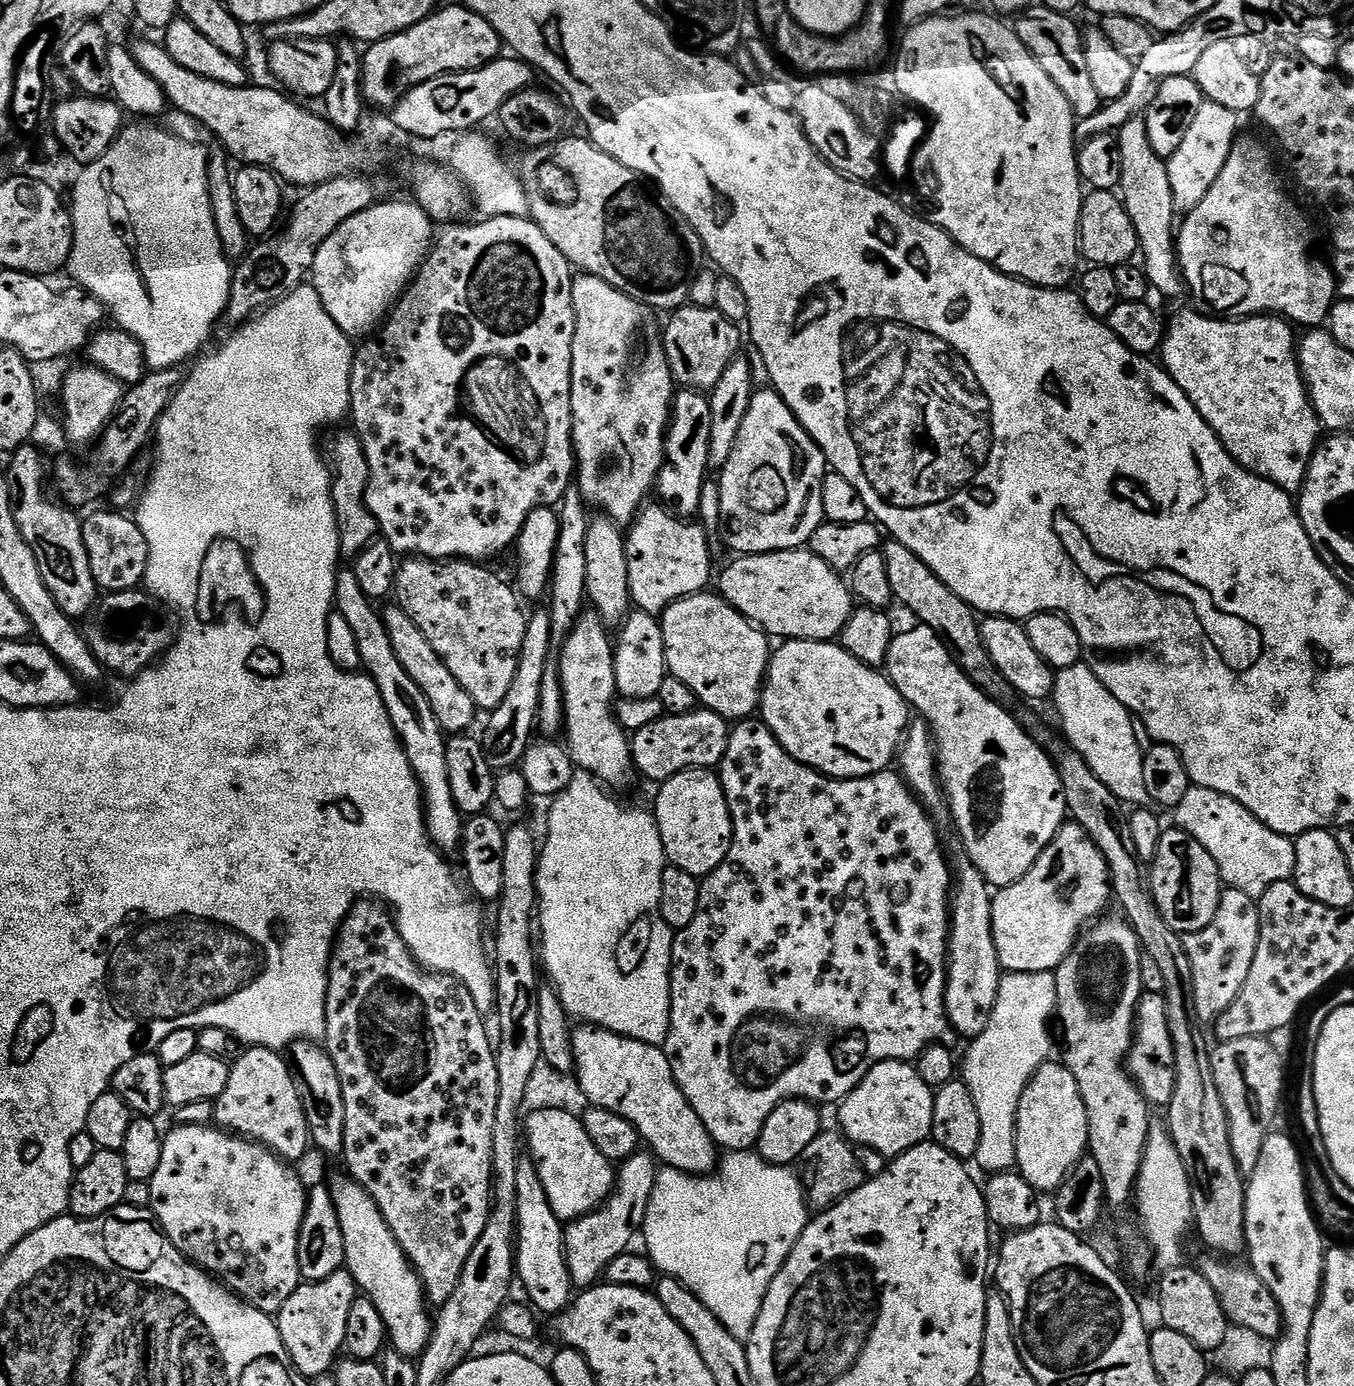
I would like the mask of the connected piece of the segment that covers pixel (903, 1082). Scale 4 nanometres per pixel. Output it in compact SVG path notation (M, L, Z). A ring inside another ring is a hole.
M883 1060L869 1070L866 1078L862 1078L862 1082L845 1100L839 1101L839 1108L839 1127L853 1145L870 1146L870 1150L878 1150L878 1154L886 1158L895 1158L903 1152L910 1151L914 1146L925 1143L931 1137L934 1122L934 1090L926 1082L922 1082L911 1063L903 1060Z

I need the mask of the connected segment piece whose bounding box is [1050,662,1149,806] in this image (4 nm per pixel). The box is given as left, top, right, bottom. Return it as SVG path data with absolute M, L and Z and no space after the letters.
M1081 662L1059 669L1056 672L1056 688L1052 691L1050 700L1051 703L1056 703L1056 712L1060 715L1059 731L1068 745L1082 754L1086 766L1098 774L1098 782L1103 782L1110 794L1117 796L1125 806L1147 805L1145 749L1140 748L1141 733L1137 721L1133 713L1122 706L1122 702L1118 702L1118 698L1114 698L1106 686L1102 686L1091 664Z

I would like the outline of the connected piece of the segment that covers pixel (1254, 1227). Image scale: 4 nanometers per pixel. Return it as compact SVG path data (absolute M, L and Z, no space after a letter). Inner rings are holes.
M1279 1130L1273 1131L1262 1146L1262 1158L1258 1158L1258 1166L1254 1166L1246 1180L1246 1256L1252 1259L1252 1271L1267 1286L1270 1294L1274 1294L1280 1313L1284 1316L1283 1333L1274 1344L1280 1356L1303 1357L1308 1351L1310 1326L1320 1305L1320 1287L1324 1284L1326 1243L1323 1238L1322 1229L1310 1207L1300 1149L1291 1135L1284 1133L1283 1136Z

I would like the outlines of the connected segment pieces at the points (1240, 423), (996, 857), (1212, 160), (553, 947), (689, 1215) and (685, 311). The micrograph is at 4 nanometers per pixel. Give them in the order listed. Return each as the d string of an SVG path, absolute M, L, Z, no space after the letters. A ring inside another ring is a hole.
M1199 310L1180 312L1172 321L1169 319L1166 324L1162 345L1162 353L1164 352L1162 367L1164 371L1168 373L1170 379L1184 391L1186 398L1190 398L1194 410L1198 410L1198 414L1202 414L1202 418L1215 430L1216 436L1222 442L1225 450L1228 451L1247 472L1252 472L1264 480L1269 480L1272 484L1279 486L1284 492L1296 494L1299 493L1300 489L1304 486L1304 479L1308 473L1312 455L1316 453L1316 449L1321 443L1322 435L1320 436L1320 432L1322 433L1322 425L1318 414L1314 410L1312 400L1308 397L1308 385L1304 383L1304 375L1300 373L1298 336L1295 336L1292 331L1294 331L1293 325L1275 314L1245 316L1243 320L1229 320L1227 318L1213 318Z
M915 626L909 632L897 631L893 635L890 642L890 650L888 651L888 659L886 661L886 675L892 681L892 685L900 691L902 698L908 704L909 709L920 711L919 719L930 729L934 741L934 751L936 753L936 767L940 774L940 782L946 797L947 811L952 811L952 816L956 819L956 828L960 831L960 840L964 843L967 859L972 861L978 871L984 875L985 880L993 889L999 890L1009 888L1014 882L1018 882L1028 871L1030 866L1034 866L1034 862L1038 862L1038 858L1042 854L1042 850L1046 850L1046 846L1050 846L1050 842L1060 833L1060 829L1066 823L1068 816L1068 807L1066 806L1066 794L1062 782L1058 778L1058 770L1052 765L1052 759L1048 753L1044 751L1040 745L1034 743L1028 737L1028 732L1020 724L1019 719L1015 715L1011 716L1007 712L1003 703L991 700L984 691L976 685L975 682L968 677L965 672L960 669L959 664L952 658L952 653L940 641L940 636L933 628L925 628L923 626Z
M1205 100L1198 110L1194 122L1190 122L1190 130L1186 130L1186 138L1166 163L1170 174L1170 190L1174 194L1174 206L1177 213L1187 214L1210 194L1210 186L1222 174L1222 166L1226 166L1226 158L1230 158L1230 150L1236 145L1241 117L1234 110L1226 110L1226 106L1218 106L1218 102Z
M577 771L572 777L570 786L566 786L566 790L562 790L559 796L551 801L552 809L548 812L548 837L545 840L543 837L536 866L538 956L542 961L542 968L547 979L555 986L569 1017L577 1021L580 1019L580 1022L588 1026L605 1028L607 1032L617 1032L619 1036L625 1036L631 1040L641 1040L647 1044L662 1046L668 1037L672 1013L672 941L674 939L672 929L666 926L660 913L662 874L666 867L664 847L662 838L658 834L656 817L651 811L623 808L611 795L615 796L611 791L605 790L592 773Z
M752 1150L728 1152L725 1157L725 1160L723 1157L719 1161L718 1171L715 1174L706 1176L698 1176L691 1172L679 1172L673 1168L661 1167L656 1174L654 1194L650 1194L650 1206L646 1210L642 1240L644 1236L644 1244L648 1247L646 1249L647 1255L665 1277L679 1280L680 1283L685 1284L720 1319L722 1326L726 1326L726 1330L730 1330L730 1334L734 1334L734 1338L746 1342L752 1336L752 1331L756 1325L758 1314L762 1310L762 1302L766 1298L770 1282L778 1274L778 1270L784 1265L788 1255L794 1250L796 1242L792 1238L804 1233L804 1225L806 1223L806 1215L804 1216L806 1193L801 1177L797 1173L795 1176L792 1173L793 1169L791 1167L766 1162L759 1154ZM764 1236L789 1236L789 1240L764 1240Z
M685 306L671 313L668 325L664 328L662 347L673 381L688 390L711 390L716 387L718 378L726 374L726 366L737 359L740 348L741 329L732 324L714 308L693 308Z

